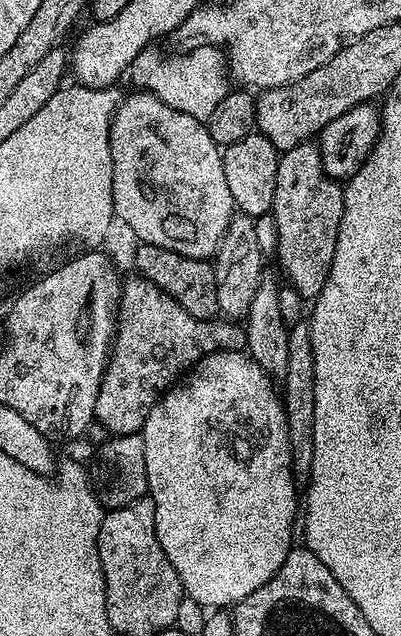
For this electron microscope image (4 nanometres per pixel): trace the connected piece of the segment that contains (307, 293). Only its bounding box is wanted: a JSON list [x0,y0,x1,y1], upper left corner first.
[271,142,344,301]

